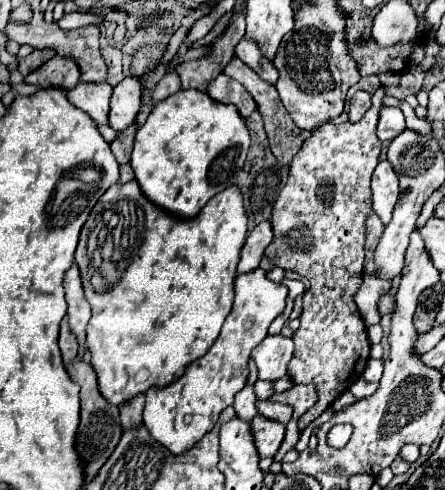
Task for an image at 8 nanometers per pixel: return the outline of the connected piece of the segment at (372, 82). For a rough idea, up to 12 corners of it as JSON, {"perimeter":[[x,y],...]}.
{"perimeter":[[379,75],[361,77],[347,93],[349,99],[357,91],[375,91],[381,85]]}

